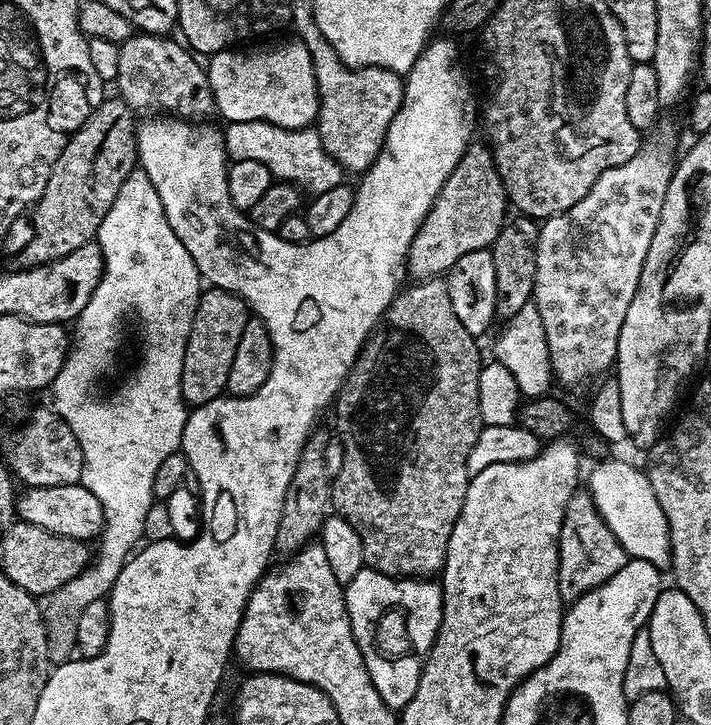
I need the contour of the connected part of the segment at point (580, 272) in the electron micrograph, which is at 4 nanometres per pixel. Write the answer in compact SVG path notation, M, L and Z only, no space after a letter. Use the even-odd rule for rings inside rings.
M660 136L649 144L647 141L634 158L603 172L582 202L574 202L570 210L540 224L532 300L538 314L542 314L551 375L564 384L584 384L591 376L603 377L603 372L615 365L622 322L630 302L634 302L646 254L650 254L650 242L654 242L654 230L658 230L662 218L662 202L678 156L675 148L668 136Z

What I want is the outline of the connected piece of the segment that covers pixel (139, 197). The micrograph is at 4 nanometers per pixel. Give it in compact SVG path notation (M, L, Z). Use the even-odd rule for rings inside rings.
M133 170L126 182L122 182L114 206L106 218L102 218L102 226L96 231L95 243L99 244L104 255L104 273L94 294L90 294L90 302L86 302L86 310L82 310L75 321L77 340L75 336L67 360L50 386L50 404L68 423L70 430L74 430L74 438L78 438L78 446L82 446L80 483L98 498L105 522L98 537L100 549L97 552L95 549L94 559L88 568L78 574L78 578L66 582L66 586L58 586L58 590L47 597L44 623L50 641L48 659L53 665L63 664L77 651L76 623L82 610L86 610L90 602L107 597L118 574L122 574L125 564L144 540L146 514L156 500L154 478L158 475L158 466L162 466L170 454L181 451L182 434L190 411L182 398L182 362L194 310L202 291L198 266L194 266L194 258L190 258L186 246L178 242L178 234L170 228L162 202L154 186L150 186L150 178L146 178L142 171ZM131 312L140 319L140 328L144 331L144 357L140 360L140 369L109 400L99 400L92 396L92 387L100 372L111 366L116 356L116 343L120 340L120 327Z

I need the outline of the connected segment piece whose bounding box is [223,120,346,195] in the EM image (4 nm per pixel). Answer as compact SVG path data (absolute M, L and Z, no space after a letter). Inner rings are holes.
M262 122L227 123L224 128L224 147L231 161L253 159L270 169L275 179L303 187L311 195L326 193L342 184L346 170L322 146L319 133L312 128L292 129Z

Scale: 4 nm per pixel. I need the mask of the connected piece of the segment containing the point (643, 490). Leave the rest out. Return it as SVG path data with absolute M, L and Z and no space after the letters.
M604 458L592 473L586 476L586 491L591 496L600 517L610 526L614 538L633 560L650 562L661 570L672 566L672 531L668 525L658 494L650 486L650 478L643 467L635 468L624 460Z

